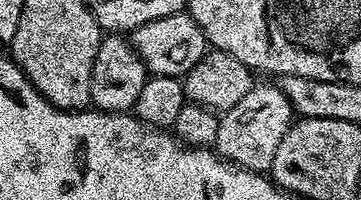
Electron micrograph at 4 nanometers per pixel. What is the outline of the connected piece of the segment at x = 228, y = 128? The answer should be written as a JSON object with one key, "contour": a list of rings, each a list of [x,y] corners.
{"contour":[[[253,84],[250,91],[246,91],[246,99],[234,103],[234,107],[227,109],[220,117],[218,123],[218,135],[216,136],[215,152],[225,161],[254,171],[255,173],[267,174],[274,163],[274,155],[278,151],[278,143],[282,143],[282,135],[294,123],[292,105],[286,99],[286,95],[275,84]]]}

